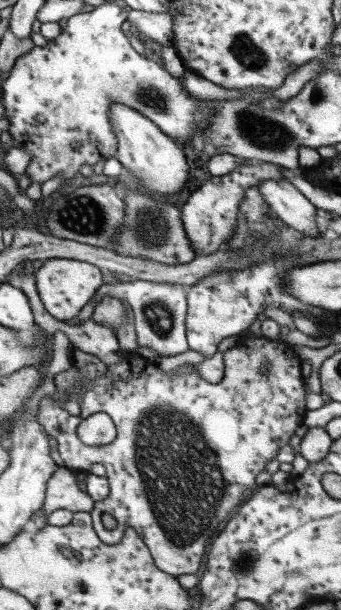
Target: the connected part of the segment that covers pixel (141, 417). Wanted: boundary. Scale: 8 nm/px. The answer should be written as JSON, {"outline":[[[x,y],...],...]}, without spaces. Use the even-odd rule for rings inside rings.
{"outline":[[[249,339],[240,340],[236,345],[227,351],[223,352],[223,359],[225,363],[225,372],[222,380],[217,384],[210,384],[208,380],[204,380],[198,372],[189,371],[182,376],[172,377],[170,372],[160,372],[147,358],[140,356],[137,352],[125,353],[124,360],[117,366],[107,367],[104,376],[96,377],[94,384],[90,389],[85,389],[82,395],[82,402],[80,405],[80,413],[77,416],[70,414],[68,410],[64,410],[61,400],[54,400],[51,393],[53,391],[45,391],[41,400],[40,421],[42,426],[46,428],[46,432],[50,432],[50,436],[56,439],[58,443],[58,452],[64,460],[65,465],[76,469],[91,470],[93,464],[104,464],[107,468],[107,477],[110,483],[110,496],[104,500],[96,501],[94,510],[92,510],[94,526],[98,530],[100,538],[108,544],[116,544],[124,538],[125,530],[128,526],[132,526],[149,546],[149,550],[153,553],[153,558],[158,566],[164,572],[172,574],[172,576],[182,576],[182,574],[196,574],[202,562],[202,556],[206,552],[208,542],[212,542],[210,538],[216,536],[216,530],[220,530],[218,526],[231,518],[232,510],[240,508],[242,503],[250,499],[256,492],[258,484],[256,484],[256,476],[262,471],[269,468],[272,460],[278,458],[279,451],[287,446],[290,438],[294,436],[296,428],[304,424],[306,411],[306,392],[305,392],[305,377],[302,376],[302,358],[296,352],[293,346],[285,344],[282,340],[266,340],[266,339]],[[267,368],[269,372],[266,375],[261,374],[261,369]],[[98,413],[109,414],[117,426],[117,438],[111,444],[92,447],[82,443],[80,437],[77,437],[78,427],[81,426],[82,421]],[[102,514],[110,514],[117,521],[116,526],[107,530],[102,525]]]}

